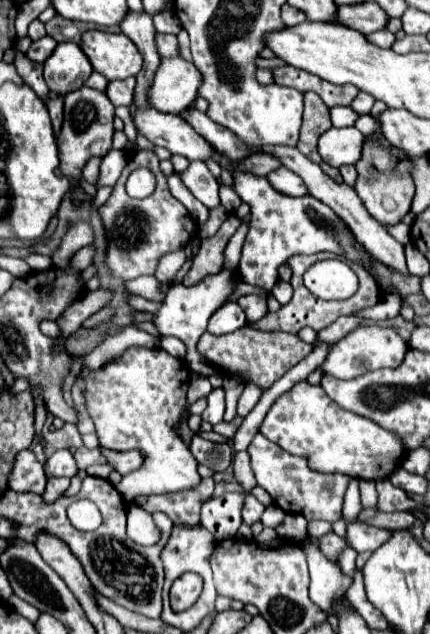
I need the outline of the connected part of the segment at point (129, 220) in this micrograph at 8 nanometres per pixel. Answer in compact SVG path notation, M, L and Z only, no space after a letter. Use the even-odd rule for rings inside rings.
M138 151L136 155L132 155L130 163L124 167L120 179L114 185L112 197L100 207L100 217L108 233L108 265L114 271L114 275L122 279L154 275L158 259L168 251L184 249L190 243L190 239L196 235L196 229L198 229L194 219L188 215L186 207L170 195L166 177L158 169L158 157L152 151ZM138 167L150 169L156 177L156 189L146 199L130 199L124 189L128 175Z

